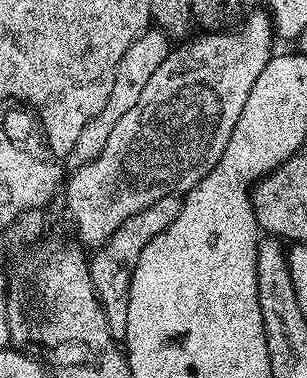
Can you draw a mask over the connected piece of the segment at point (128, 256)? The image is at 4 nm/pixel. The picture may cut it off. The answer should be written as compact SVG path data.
M159 205L149 207L124 221L120 229L108 237L108 241L102 244L89 256L90 276L92 285L98 294L100 305L104 309L104 317L108 321L108 329L112 337L121 340L128 329L128 297L130 296L130 286L132 285L132 273L136 273L136 261L140 261L140 253L144 253L144 245L152 241L152 237L160 237L176 217L180 217L180 206Z

